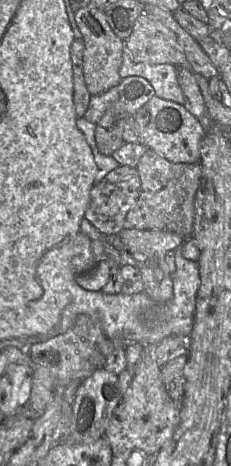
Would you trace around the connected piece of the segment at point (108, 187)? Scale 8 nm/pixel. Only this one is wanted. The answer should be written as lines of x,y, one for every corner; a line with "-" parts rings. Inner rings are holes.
119,165
111,170
90,191
90,201
84,214
102,235
118,235
123,227
129,210
136,204
140,194
140,178
136,167

